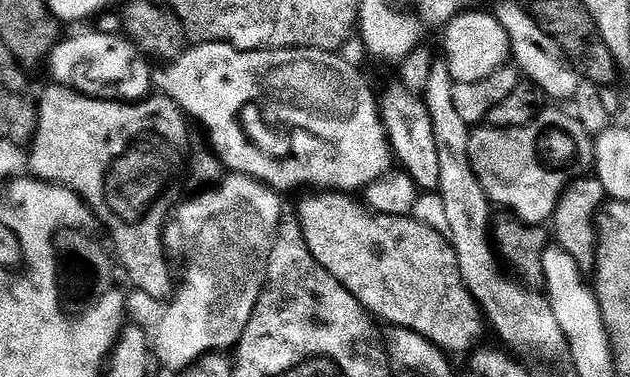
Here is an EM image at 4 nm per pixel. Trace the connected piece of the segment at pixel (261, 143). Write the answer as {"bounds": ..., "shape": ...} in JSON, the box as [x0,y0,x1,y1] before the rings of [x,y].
{"bounds":[152,42,392,192],"shape":[[[196,42],[185,47],[165,64],[157,65],[152,72],[152,84],[159,93],[176,103],[187,117],[191,119],[193,117],[204,126],[202,128],[209,145],[219,156],[220,162],[227,171],[250,175],[277,192],[285,192],[284,190],[300,186],[318,190],[333,189],[341,192],[354,192],[391,169],[392,153],[380,117],[377,95],[375,92],[373,94],[365,76],[337,51],[298,48],[297,46],[294,48],[243,49],[241,46],[232,46],[229,42]]]}

